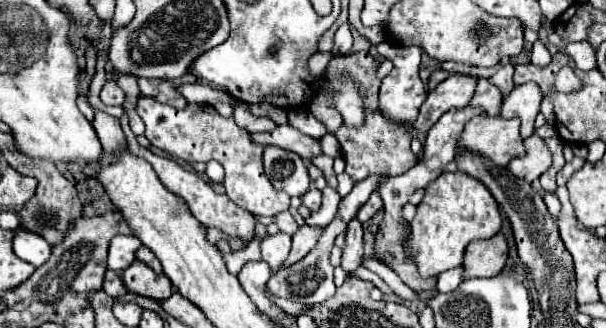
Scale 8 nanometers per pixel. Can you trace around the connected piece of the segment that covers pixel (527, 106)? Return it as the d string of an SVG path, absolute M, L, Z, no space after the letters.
M526 82L522 86L516 86L502 104L500 116L504 118L520 118L520 134L522 138L528 138L534 132L534 120L540 112L540 102L542 102L542 90L538 88L536 82Z

